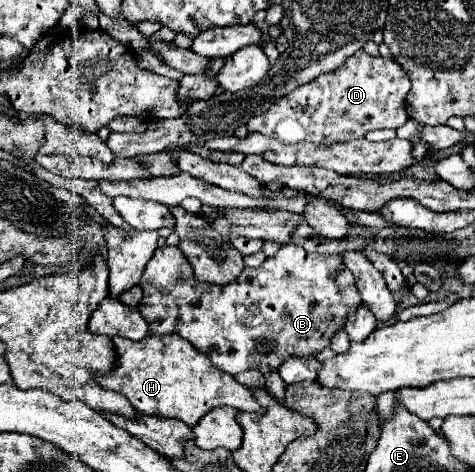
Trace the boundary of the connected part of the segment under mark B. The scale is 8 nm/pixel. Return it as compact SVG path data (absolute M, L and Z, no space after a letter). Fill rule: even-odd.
M282 245L280 251L274 255L274 257L268 257L258 269L244 269L232 283L228 285L212 285L212 283L204 283L204 281L196 281L194 277L194 269L190 265L190 261L184 257L184 253L178 249L178 247L158 247L156 253L152 255L152 261L146 265L144 273L142 273L142 279L140 279L140 287L142 287L142 301L138 305L138 311L140 315L148 321L148 327L150 327L150 333L152 335L172 335L172 333L178 333L180 337L188 339L196 351L204 353L210 357L210 361L224 373L230 373L230 375L238 375L246 369L258 369L262 373L268 373L268 371L276 371L290 355L298 355L298 357L310 357L312 353L324 349L330 345L330 339L334 337L336 331L340 331L344 327L344 321L346 321L346 315L350 311L354 311L360 303L360 293L354 285L354 275L352 271L342 263L342 255L320 255L320 253L308 253L304 251L302 247L296 247L296 245Z

